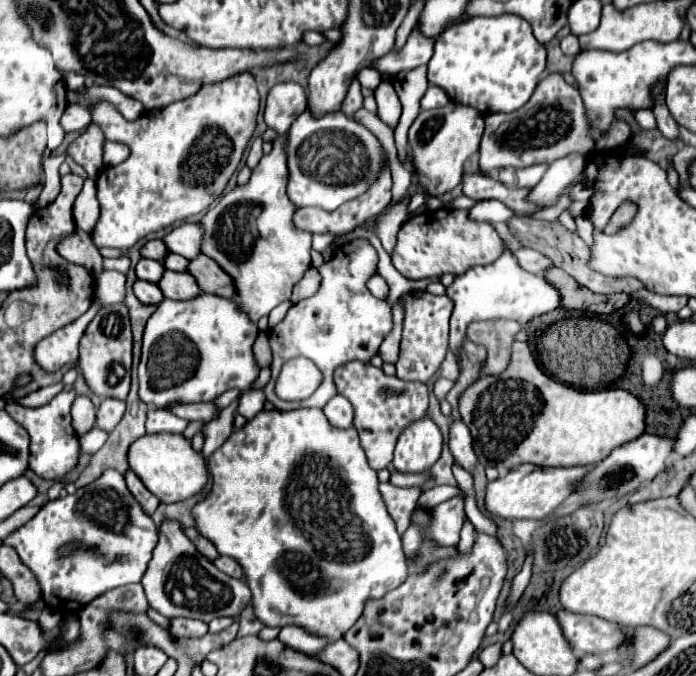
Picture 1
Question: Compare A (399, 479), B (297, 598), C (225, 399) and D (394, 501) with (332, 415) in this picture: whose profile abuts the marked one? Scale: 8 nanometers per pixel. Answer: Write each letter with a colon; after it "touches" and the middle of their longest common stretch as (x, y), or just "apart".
A: apart
B: touches (333, 425)
C: apart
D: apart

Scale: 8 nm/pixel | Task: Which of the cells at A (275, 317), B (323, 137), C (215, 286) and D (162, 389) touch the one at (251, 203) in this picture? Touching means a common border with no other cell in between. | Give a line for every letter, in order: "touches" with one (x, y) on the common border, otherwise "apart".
A: touches (277, 305)
B: touches (288, 174)
C: touches (222, 270)
D: touches (244, 312)

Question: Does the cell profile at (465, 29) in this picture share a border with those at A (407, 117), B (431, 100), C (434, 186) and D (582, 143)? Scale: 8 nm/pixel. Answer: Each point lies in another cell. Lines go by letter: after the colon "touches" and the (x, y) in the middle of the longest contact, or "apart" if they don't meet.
A: touches (427, 75)
B: touches (442, 89)
C: touches (468, 105)
D: touches (521, 105)

